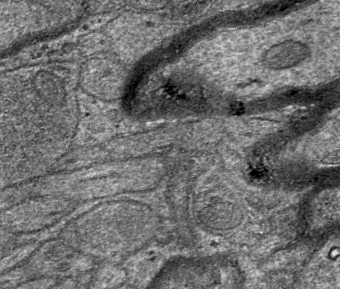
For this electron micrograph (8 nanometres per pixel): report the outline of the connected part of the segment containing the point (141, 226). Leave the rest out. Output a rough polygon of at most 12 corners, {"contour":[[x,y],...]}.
{"contour":[[107,202],[59,238],[97,262],[121,264],[160,220],[138,202]]}

